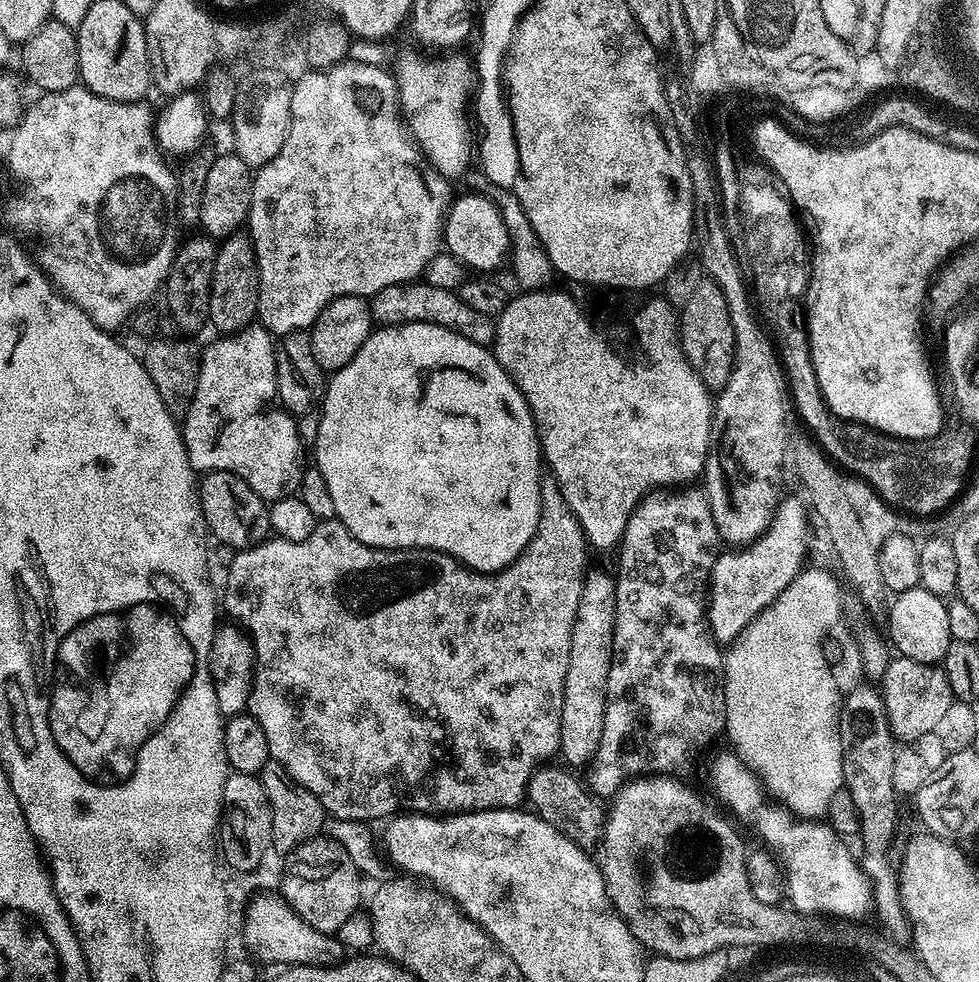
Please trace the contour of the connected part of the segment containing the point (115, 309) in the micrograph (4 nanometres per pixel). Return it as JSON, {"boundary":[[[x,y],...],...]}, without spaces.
{"boundary":[[[83,86],[67,88],[61,92],[46,92],[37,97],[29,108],[27,105],[23,109],[14,128],[16,133],[8,144],[8,172],[16,183],[16,197],[12,200],[12,220],[17,228],[15,231],[25,241],[36,240],[36,252],[34,248],[36,263],[48,275],[53,285],[68,299],[74,301],[94,323],[105,330],[117,330],[116,328],[120,327],[123,329],[132,311],[161,291],[164,281],[168,279],[168,271],[172,259],[176,257],[178,247],[178,239],[176,240],[178,225],[174,219],[177,175],[164,166],[162,160],[164,158],[158,149],[154,133],[154,112],[147,108],[147,103],[114,102],[94,94]]]}

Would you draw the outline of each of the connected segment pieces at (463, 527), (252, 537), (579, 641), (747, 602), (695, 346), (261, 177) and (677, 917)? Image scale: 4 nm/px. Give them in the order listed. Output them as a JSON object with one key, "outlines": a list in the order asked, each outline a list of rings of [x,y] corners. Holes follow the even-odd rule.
{"outlines":[[[[399,324],[393,328],[377,327],[366,338],[366,342],[362,342],[358,354],[354,354],[354,358],[350,358],[350,362],[346,362],[346,366],[342,366],[338,371],[331,373],[324,389],[324,399],[319,413],[320,425],[318,426],[318,442],[314,449],[314,455],[316,455],[314,467],[322,474],[322,478],[326,478],[326,490],[330,490],[330,498],[334,502],[336,519],[342,521],[346,526],[346,530],[350,530],[350,534],[354,534],[354,538],[358,538],[364,544],[389,550],[444,552],[448,556],[453,556],[460,564],[473,568],[475,572],[494,573],[501,572],[503,568],[507,568],[508,565],[517,560],[524,553],[524,547],[534,538],[536,527],[542,523],[542,515],[540,516],[540,468],[542,472],[540,437],[536,434],[536,423],[532,417],[532,411],[528,408],[526,398],[518,390],[516,383],[506,374],[506,370],[502,370],[500,363],[496,361],[495,356],[485,345],[478,342],[470,342],[470,338],[462,338],[462,334],[454,334],[454,330],[446,330],[442,326],[434,326],[433,324]]],[[[209,472],[199,481],[198,491],[200,505],[204,515],[204,523],[213,537],[216,536],[224,544],[229,544],[232,550],[252,548],[269,539],[272,523],[268,517],[269,505],[242,482],[229,472]]],[[[589,571],[584,577],[582,598],[578,598],[578,614],[574,618],[570,666],[566,670],[562,722],[560,723],[560,751],[563,763],[577,770],[591,765],[602,742],[604,705],[608,675],[612,665],[614,642],[614,614],[616,613],[616,581],[604,572]]],[[[781,499],[768,528],[756,540],[737,547],[737,552],[721,551],[717,555],[706,585],[708,630],[717,644],[727,646],[736,640],[738,634],[742,634],[766,606],[773,604],[778,594],[782,594],[805,567],[810,512],[801,500]]],[[[709,278],[700,280],[698,290],[690,294],[690,302],[686,302],[683,308],[679,309],[678,331],[684,356],[692,369],[700,375],[702,382],[707,384],[709,389],[721,389],[730,377],[735,338],[726,300],[722,290],[713,280]]],[[[355,62],[336,64],[333,68],[323,70],[305,71],[305,76],[292,84],[292,101],[290,102],[292,121],[290,130],[286,134],[286,142],[282,142],[282,150],[278,150],[278,154],[274,154],[270,162],[255,169],[246,232],[252,237],[252,245],[256,251],[256,261],[260,271],[260,293],[256,315],[259,323],[263,324],[264,329],[272,333],[273,337],[289,336],[291,332],[311,329],[320,311],[339,296],[371,298],[378,290],[386,290],[386,286],[415,281],[423,273],[430,258],[434,258],[437,252],[441,251],[444,217],[450,203],[449,181],[435,168],[426,166],[426,157],[420,151],[419,144],[412,139],[412,134],[408,131],[402,115],[397,77],[393,73],[391,76],[388,71],[387,67],[379,68],[373,64]]],[[[644,774],[639,778],[633,778],[620,788],[617,788],[611,797],[612,805],[608,808],[608,817],[603,817],[602,831],[598,836],[598,847],[594,852],[594,859],[600,866],[600,873],[606,882],[606,894],[608,901],[624,920],[625,926],[632,931],[634,938],[639,942],[641,949],[647,950],[652,956],[665,956],[675,960],[689,960],[690,958],[702,958],[706,954],[706,930],[716,936],[716,924],[732,924],[732,922],[764,922],[760,924],[764,928],[764,941],[781,940],[787,935],[789,917],[791,911],[775,904],[758,902],[754,898],[754,890],[750,890],[750,878],[748,877],[748,852],[744,848],[744,840],[732,829],[731,819],[723,820],[698,793],[692,788],[687,788],[680,780],[675,780],[672,774]],[[714,888],[742,888],[742,894],[736,896],[736,902],[714,902]]]]}

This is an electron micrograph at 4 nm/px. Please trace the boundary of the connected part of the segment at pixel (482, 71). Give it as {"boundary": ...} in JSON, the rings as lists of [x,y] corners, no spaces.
{"boundary":[[[482,16],[484,36],[494,45],[492,48],[484,48],[481,50],[480,68],[478,64],[480,124],[484,127],[484,133],[480,136],[480,148],[478,144],[478,160],[481,160],[486,167],[492,168],[488,172],[490,179],[504,180],[504,182],[511,182],[511,180],[513,180],[518,162],[516,161],[516,152],[512,150],[514,149],[514,125],[508,122],[506,106],[502,106],[500,96],[498,96],[498,66],[500,66],[500,58],[502,58],[502,46],[508,44],[510,28],[512,28],[514,20],[516,20],[516,16]]]}

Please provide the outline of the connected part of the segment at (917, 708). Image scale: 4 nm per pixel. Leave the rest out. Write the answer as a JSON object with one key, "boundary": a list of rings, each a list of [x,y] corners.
{"boundary":[[[902,655],[889,659],[882,681],[882,695],[893,737],[900,742],[916,741],[927,732],[935,732],[938,722],[954,701],[943,667],[914,662]]]}

